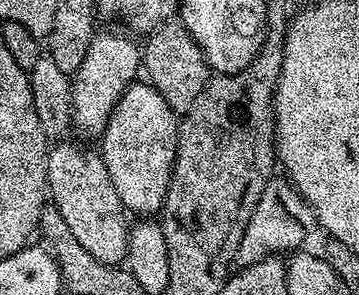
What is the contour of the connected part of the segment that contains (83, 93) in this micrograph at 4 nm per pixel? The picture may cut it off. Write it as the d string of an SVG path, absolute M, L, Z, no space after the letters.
M103 31L93 35L90 49L86 49L86 58L72 79L72 122L77 128L105 127L114 105L142 67L141 48L134 40L127 39L132 37L119 35L116 31Z

